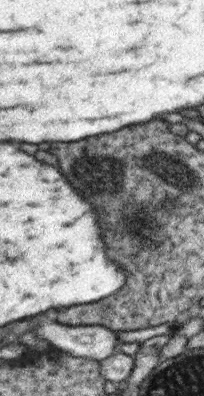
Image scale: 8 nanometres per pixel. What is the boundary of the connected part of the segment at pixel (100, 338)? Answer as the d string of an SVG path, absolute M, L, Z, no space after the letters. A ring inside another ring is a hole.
M44 322L38 330L38 338L46 340L62 352L74 357L102 360L116 352L116 332L93 325L84 327L66 326L58 322Z

